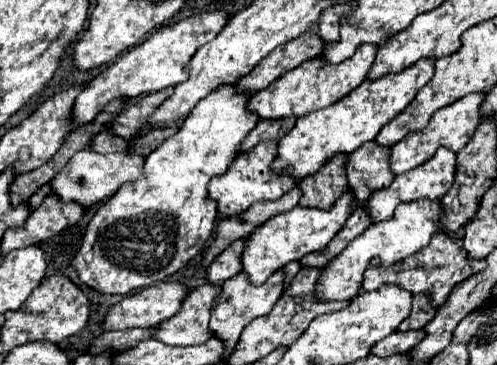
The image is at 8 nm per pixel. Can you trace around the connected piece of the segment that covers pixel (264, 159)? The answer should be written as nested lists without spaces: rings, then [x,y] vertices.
[[[266,140],[262,144],[258,144],[254,150],[238,154],[236,160],[230,164],[230,168],[220,174],[214,176],[208,184],[208,196],[210,200],[214,200],[218,204],[218,214],[220,216],[236,216],[242,214],[244,210],[248,210],[254,202],[264,202],[264,200],[278,200],[284,192],[290,192],[296,182],[294,178],[290,178],[288,174],[274,174],[270,170],[272,160],[276,158],[276,142],[274,140]]]

